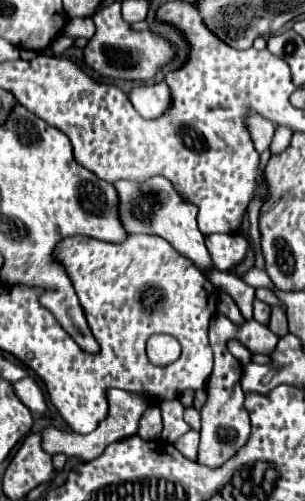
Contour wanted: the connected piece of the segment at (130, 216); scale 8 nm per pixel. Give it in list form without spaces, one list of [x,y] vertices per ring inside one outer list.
[[[153,177],[145,185],[139,183],[127,183],[127,181],[117,181],[115,189],[119,191],[119,213],[123,215],[123,225],[131,229],[131,233],[153,233],[159,237],[165,237],[179,253],[185,257],[191,257],[191,261],[201,269],[203,273],[215,271],[211,255],[205,247],[205,235],[199,231],[197,221],[195,221],[195,205],[183,203],[179,195],[171,189],[171,183],[163,177]]]

